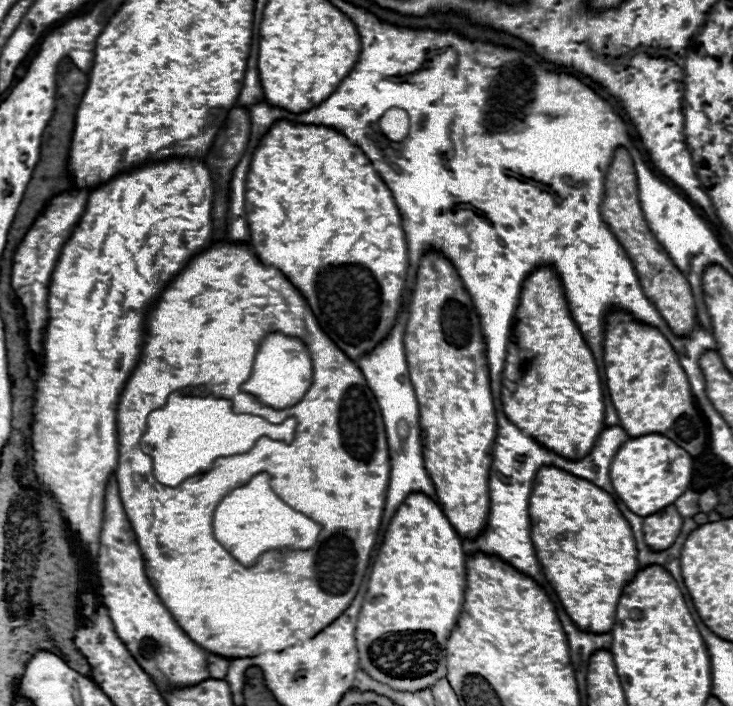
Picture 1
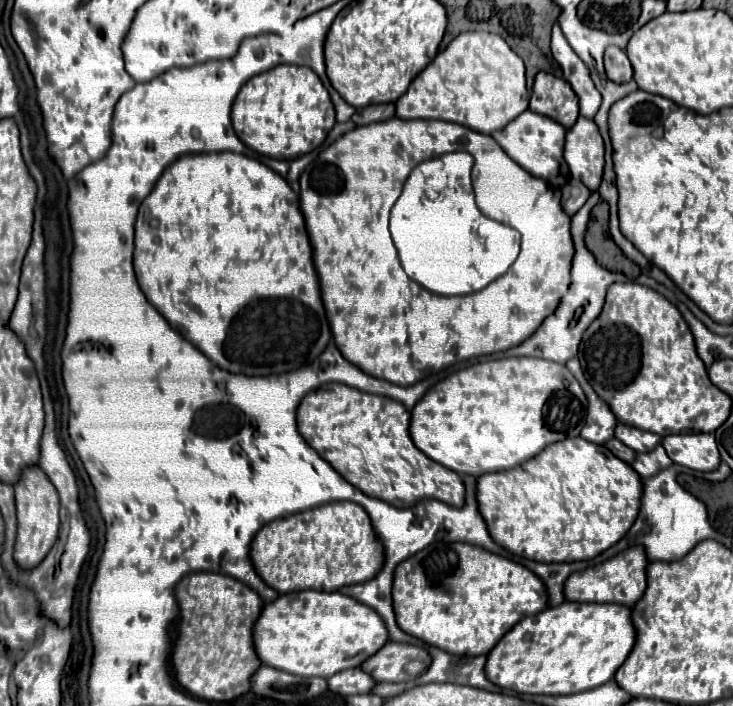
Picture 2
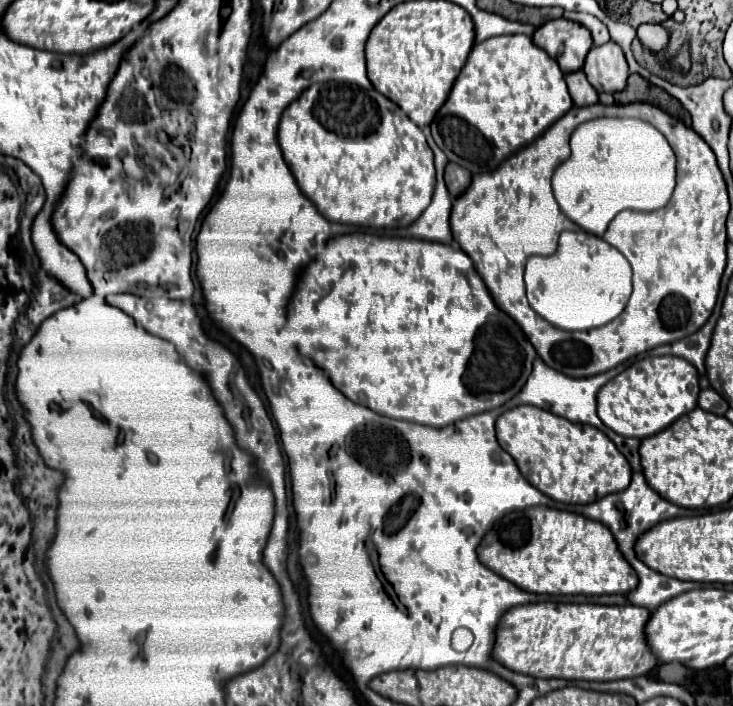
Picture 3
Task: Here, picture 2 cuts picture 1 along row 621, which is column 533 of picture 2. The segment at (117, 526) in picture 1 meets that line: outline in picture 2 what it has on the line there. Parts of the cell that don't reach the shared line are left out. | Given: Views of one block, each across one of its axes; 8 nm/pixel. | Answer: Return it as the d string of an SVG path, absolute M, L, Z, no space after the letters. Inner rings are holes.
M530 110L522 112L516 120L512 120L502 130L492 132L492 138L504 148L504 152L512 160L516 160L530 174L544 178L554 188L560 188L570 180L568 164L564 164L564 136L566 136L566 128L562 124L556 124L552 118Z

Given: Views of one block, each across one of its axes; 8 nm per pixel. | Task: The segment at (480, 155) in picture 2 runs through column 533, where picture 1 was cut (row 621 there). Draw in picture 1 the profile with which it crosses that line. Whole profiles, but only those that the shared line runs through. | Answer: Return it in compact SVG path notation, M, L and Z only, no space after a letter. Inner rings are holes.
M226 242L210 246L194 260L190 260L190 264L164 290L158 306L150 312L142 358L128 378L118 402L120 456L116 480L124 512L132 524L140 552L144 556L146 576L188 638L200 644L200 648L206 652L216 652L228 660L258 656L262 650L282 652L296 642L310 640L336 618L340 618L342 612L352 604L370 566L370 556L384 512L390 457L378 402L370 392L360 368L348 360L322 332L310 306L304 302L306 300L296 288L292 288L282 272L260 264L248 246L234 248ZM268 332L300 336L300 340L308 344L308 352L312 352L312 388L308 388L304 400L292 408L274 410L260 404L252 394L240 390L240 386L250 376L254 356ZM196 384L204 384L218 398L232 400L236 412L264 416L266 420L274 422L282 422L288 416L298 420L294 440L290 444L263 436L252 446L252 450L234 456L232 466L216 466L216 472L212 470L212 478L216 478L216 498L200 498L202 490L206 490L206 482L182 482L178 488L162 486L152 474L150 456L140 448L140 438L146 432L148 414L156 408L162 408L170 392ZM258 472L268 472L272 476L272 488L284 502L322 524L324 530L320 532L318 548L310 552L288 552L284 556L268 552L260 558L258 566L246 568L218 544L212 534L214 508L228 492L246 484Z

